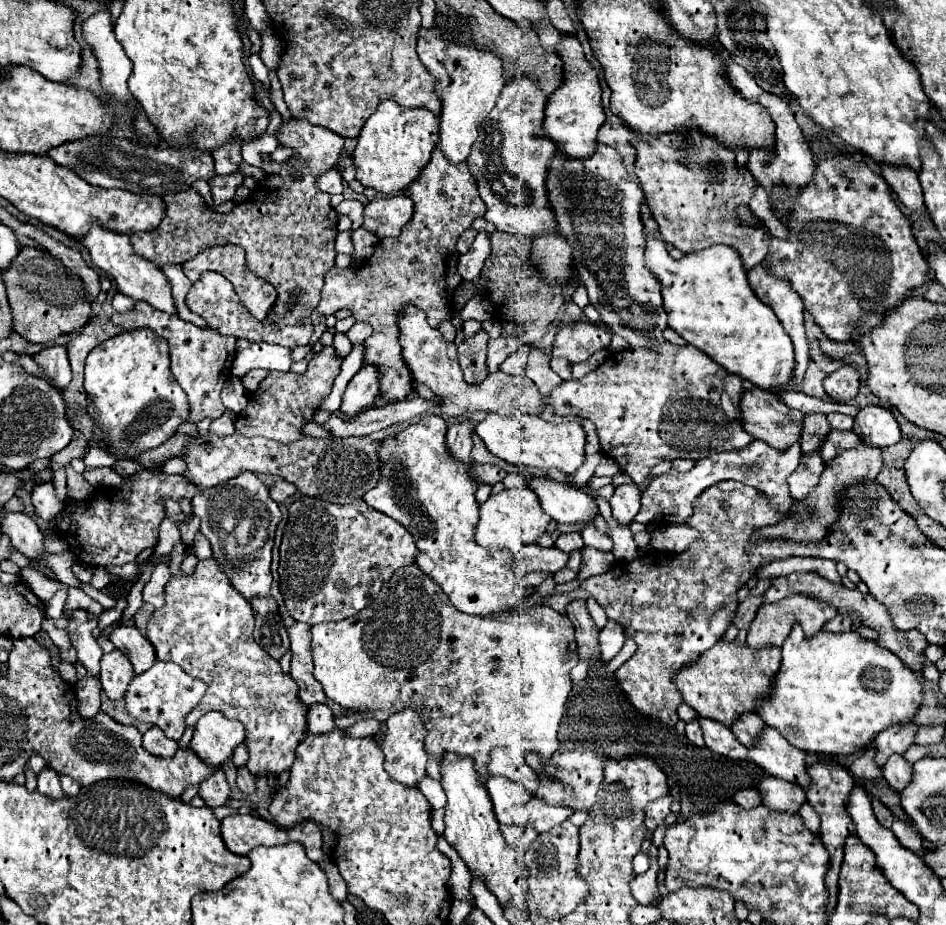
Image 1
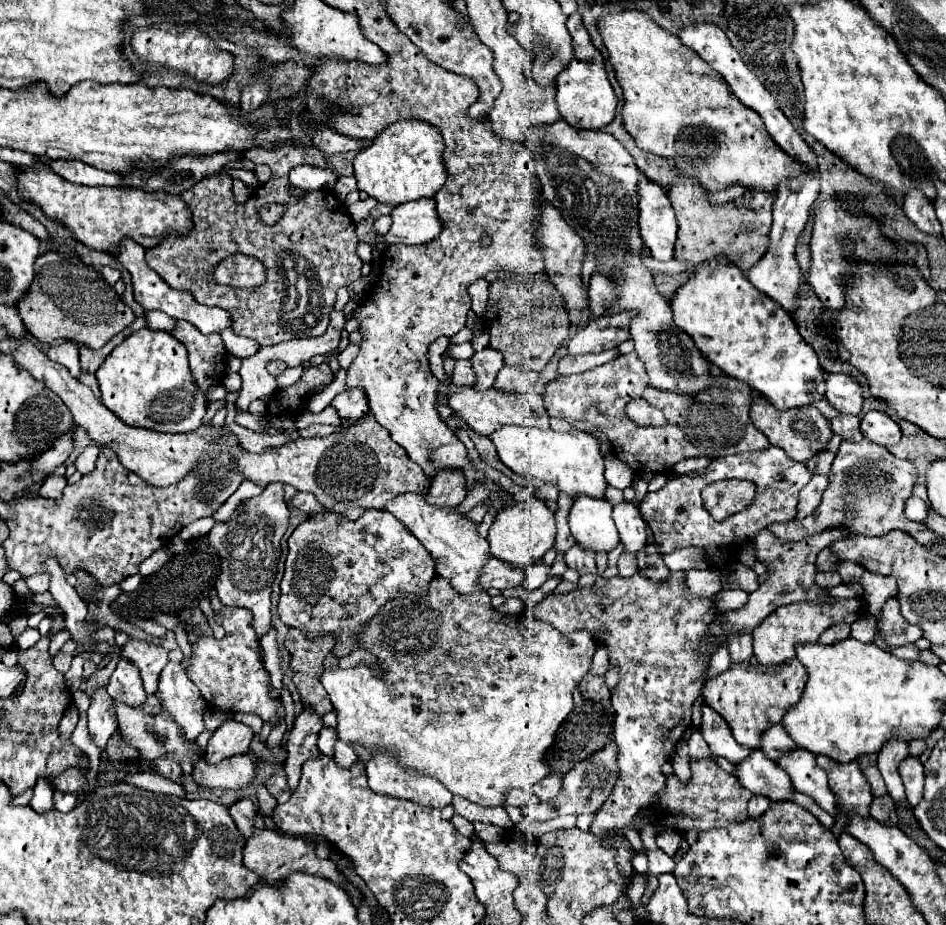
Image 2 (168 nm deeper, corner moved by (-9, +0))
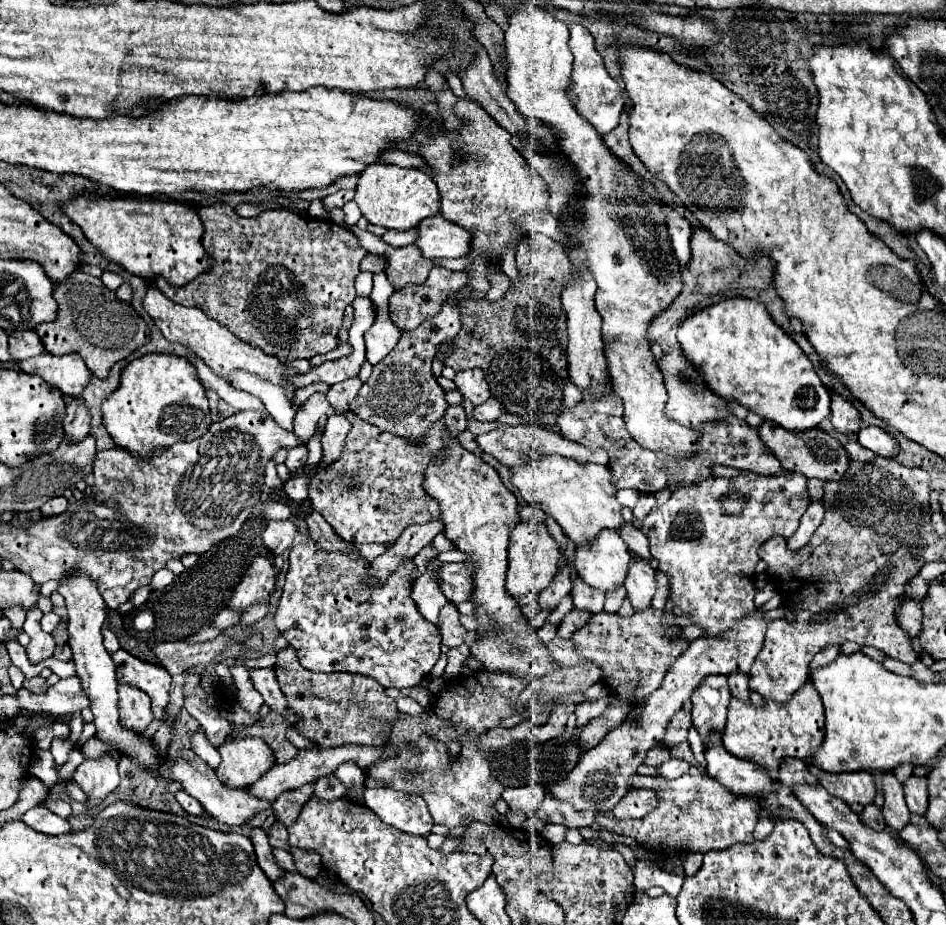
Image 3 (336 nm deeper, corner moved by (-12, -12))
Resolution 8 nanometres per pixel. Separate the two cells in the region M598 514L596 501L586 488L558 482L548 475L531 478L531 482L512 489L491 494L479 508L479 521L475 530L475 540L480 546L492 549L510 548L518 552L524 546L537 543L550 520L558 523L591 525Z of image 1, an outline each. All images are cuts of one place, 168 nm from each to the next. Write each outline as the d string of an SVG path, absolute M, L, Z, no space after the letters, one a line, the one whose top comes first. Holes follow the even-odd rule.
M548 475L533 477L527 485L532 492L535 492L543 510L558 523L591 525L594 522L594 517L598 514L596 501L593 500L591 493L586 488L572 486L566 482L558 482L549 478Z
M524 482L519 487L491 494L488 500L481 504L475 540L480 546L492 549L510 548L511 551L518 552L524 546L537 543L537 538L547 530L551 519L543 510L535 492Z

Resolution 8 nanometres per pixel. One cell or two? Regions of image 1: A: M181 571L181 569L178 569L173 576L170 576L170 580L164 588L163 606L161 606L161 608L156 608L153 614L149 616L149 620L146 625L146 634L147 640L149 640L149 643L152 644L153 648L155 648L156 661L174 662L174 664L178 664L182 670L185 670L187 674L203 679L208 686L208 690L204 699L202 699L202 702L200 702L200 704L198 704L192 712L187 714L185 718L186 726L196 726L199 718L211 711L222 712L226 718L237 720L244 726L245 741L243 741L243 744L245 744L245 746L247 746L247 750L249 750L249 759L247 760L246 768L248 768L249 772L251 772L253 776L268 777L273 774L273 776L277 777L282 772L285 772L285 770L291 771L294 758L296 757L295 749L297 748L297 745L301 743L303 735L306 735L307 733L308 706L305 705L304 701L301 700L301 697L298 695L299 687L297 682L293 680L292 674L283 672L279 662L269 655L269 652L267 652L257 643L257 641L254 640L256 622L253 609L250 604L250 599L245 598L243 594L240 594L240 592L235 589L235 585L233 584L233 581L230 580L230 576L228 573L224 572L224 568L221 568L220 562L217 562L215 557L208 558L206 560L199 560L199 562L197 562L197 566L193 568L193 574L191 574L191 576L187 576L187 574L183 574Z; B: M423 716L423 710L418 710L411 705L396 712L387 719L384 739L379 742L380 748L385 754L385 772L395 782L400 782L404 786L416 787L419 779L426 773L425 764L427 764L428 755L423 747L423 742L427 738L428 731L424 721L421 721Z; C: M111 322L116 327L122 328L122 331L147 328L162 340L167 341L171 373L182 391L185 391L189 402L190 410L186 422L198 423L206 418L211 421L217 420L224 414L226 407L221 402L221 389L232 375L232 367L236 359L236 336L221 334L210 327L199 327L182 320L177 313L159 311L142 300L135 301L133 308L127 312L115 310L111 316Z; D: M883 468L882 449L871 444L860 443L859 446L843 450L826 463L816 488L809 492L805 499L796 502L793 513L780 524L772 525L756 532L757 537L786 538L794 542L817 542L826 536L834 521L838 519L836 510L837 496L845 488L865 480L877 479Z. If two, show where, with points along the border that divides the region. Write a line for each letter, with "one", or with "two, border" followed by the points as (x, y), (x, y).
A: one
B: one
C: one
D: one

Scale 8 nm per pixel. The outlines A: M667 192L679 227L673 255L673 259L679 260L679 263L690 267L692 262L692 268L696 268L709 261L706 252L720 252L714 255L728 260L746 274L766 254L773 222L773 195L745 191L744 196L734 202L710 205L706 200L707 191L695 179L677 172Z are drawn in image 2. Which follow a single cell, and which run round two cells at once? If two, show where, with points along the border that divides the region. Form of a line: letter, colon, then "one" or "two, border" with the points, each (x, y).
A: one

